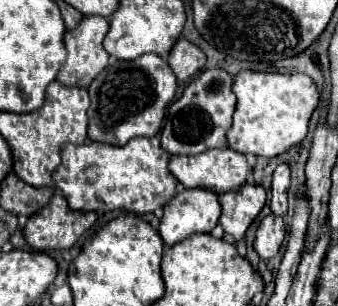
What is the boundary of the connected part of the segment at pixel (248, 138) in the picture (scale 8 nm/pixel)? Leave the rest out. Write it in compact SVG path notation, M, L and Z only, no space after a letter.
M241 71L233 81L233 93L237 95L237 107L233 113L233 125L227 131L229 147L243 155L257 157L275 157L291 147L299 145L309 133L309 119L319 105L319 91L311 77L303 73L257 73L257 71Z

